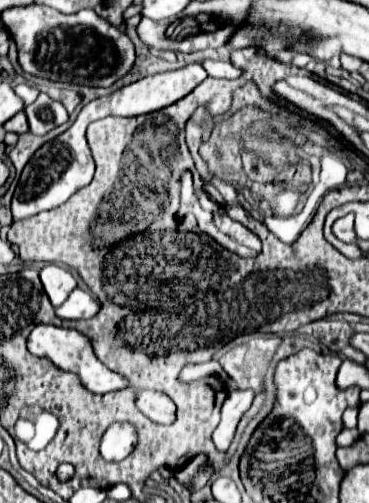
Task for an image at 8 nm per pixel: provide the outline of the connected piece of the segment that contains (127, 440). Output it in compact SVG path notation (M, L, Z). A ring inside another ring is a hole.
M129 422L111 424L101 436L101 456L107 462L125 460L137 446L137 430Z

